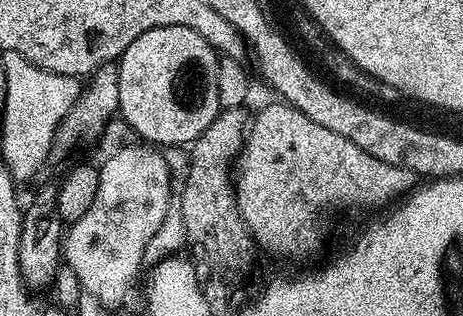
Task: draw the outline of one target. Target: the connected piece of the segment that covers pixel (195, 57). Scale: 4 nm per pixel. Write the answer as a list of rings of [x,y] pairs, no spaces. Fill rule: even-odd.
[[[168,26],[143,32],[116,63],[119,118],[141,137],[138,139],[154,147],[188,147],[222,111],[215,85],[218,57],[213,46],[191,28]]]

